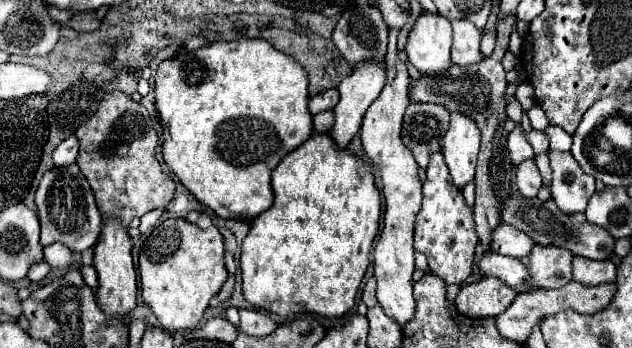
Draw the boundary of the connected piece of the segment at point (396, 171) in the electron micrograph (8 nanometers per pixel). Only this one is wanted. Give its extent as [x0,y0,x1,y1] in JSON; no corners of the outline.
[359,28,421,326]

